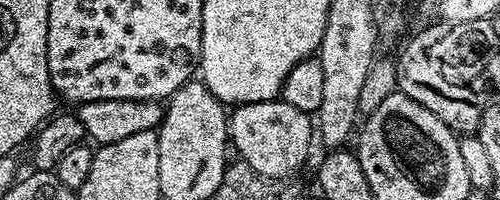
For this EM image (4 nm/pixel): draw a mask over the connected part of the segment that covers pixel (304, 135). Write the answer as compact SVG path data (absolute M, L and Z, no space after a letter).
M275 99L239 105L229 114L228 137L232 149L245 161L251 174L260 177L290 179L306 161L310 153L310 140L315 140L311 114L296 111L292 103Z

